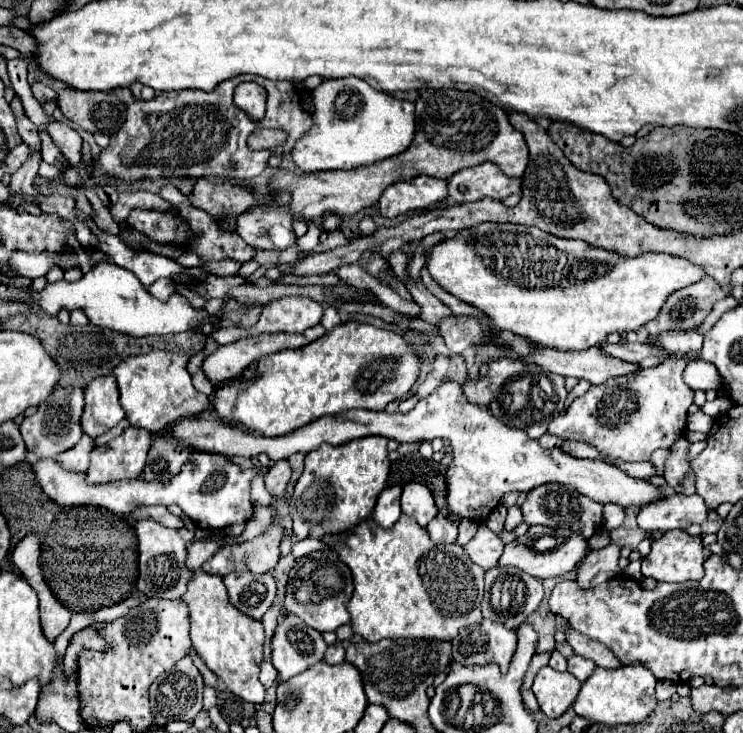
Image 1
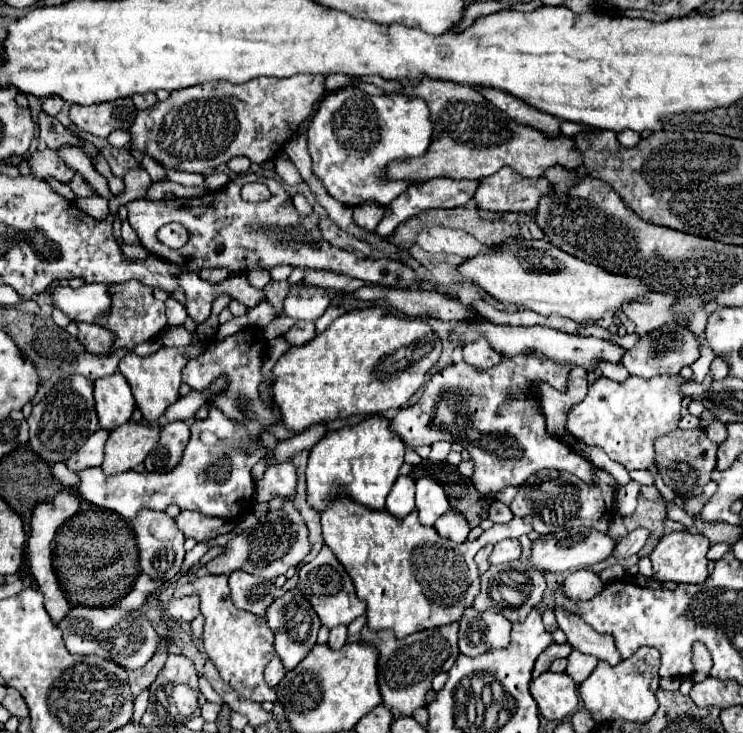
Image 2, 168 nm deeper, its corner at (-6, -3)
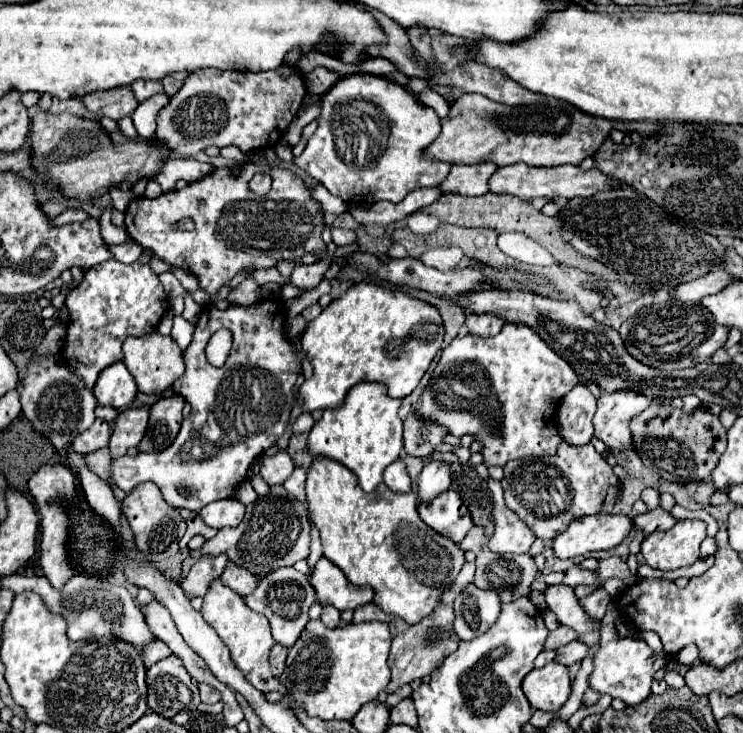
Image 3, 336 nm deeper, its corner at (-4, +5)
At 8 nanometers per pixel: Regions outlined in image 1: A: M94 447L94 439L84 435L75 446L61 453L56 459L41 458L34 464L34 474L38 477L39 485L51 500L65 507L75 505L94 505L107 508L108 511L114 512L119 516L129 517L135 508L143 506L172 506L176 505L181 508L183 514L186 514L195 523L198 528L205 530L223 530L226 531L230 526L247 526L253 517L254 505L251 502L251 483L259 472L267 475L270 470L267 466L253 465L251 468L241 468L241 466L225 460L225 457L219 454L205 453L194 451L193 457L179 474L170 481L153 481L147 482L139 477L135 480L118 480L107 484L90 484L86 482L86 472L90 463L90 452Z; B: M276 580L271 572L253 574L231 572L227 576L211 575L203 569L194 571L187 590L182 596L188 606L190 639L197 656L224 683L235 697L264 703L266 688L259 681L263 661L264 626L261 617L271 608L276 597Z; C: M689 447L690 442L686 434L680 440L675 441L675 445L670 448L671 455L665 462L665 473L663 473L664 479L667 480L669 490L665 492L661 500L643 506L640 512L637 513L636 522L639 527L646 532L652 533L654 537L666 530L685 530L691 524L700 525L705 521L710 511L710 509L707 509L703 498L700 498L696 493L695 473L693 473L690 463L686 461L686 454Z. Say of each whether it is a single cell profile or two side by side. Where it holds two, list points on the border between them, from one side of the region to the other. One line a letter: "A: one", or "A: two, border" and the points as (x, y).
A: two, border (58, 459), (59, 464), (64, 469), (84, 474)
B: two, border (222, 576), (221, 579), (225, 586), (228, 600), (240, 611), (260, 621)
C: two, border (669, 490), (671, 489), (684, 495), (695, 493)

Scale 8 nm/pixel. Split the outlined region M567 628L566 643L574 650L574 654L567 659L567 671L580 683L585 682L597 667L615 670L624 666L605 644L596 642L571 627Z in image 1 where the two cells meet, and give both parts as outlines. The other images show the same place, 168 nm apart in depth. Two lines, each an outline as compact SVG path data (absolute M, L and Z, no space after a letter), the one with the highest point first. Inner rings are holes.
M571 627L567 628L566 643L569 643L571 648L573 648L574 654L595 662L597 667L603 669L615 670L624 666L605 644L596 642L591 637L587 637Z
M573 654L567 659L567 665L567 671L575 676L580 683L585 682L593 674L595 668L597 668L595 662L578 656L577 654Z

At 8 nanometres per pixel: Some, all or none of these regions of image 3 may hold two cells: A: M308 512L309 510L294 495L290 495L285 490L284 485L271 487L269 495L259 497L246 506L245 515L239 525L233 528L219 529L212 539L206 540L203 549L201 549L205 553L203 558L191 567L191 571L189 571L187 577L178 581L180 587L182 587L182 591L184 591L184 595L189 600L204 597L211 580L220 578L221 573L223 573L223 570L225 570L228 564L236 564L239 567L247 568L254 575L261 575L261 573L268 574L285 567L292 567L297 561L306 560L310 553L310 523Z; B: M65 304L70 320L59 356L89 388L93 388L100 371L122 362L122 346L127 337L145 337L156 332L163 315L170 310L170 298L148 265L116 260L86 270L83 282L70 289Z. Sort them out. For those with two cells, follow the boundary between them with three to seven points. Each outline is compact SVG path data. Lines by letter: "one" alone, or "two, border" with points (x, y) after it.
A: two, border (204, 556), (215, 556), (222, 553), (230, 563)
B: one

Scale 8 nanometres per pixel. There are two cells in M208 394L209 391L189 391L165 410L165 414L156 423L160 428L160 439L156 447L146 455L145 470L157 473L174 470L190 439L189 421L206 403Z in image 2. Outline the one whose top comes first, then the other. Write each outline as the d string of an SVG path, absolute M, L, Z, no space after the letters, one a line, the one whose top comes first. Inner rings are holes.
M189 391L185 397L181 396L175 403L168 407L168 410L165 410L165 414L158 420L156 425L158 428L161 428L172 421L192 421L197 410L206 403L208 394L209 391Z
M177 420L161 427L159 442L146 455L145 470L157 473L174 470L183 456L189 439L189 422Z

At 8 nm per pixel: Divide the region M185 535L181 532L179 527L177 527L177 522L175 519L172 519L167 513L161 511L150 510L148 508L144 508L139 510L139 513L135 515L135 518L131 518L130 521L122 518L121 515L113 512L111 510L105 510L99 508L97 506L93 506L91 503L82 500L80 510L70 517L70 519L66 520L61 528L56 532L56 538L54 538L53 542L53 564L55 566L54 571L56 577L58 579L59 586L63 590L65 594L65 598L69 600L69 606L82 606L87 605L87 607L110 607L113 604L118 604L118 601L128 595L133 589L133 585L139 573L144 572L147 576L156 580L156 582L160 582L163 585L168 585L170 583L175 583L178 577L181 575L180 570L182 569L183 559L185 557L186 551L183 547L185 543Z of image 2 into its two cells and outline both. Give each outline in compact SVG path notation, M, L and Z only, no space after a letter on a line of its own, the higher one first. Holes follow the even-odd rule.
M82 500L80 510L66 520L53 542L53 564L69 606L110 607L128 595L139 573L139 555L130 522L111 510Z
M144 508L139 510L135 518L131 518L130 527L135 534L137 543L139 565L144 574L163 585L175 583L181 575L183 559L186 551L183 547L185 535L177 527L177 522L167 513Z

